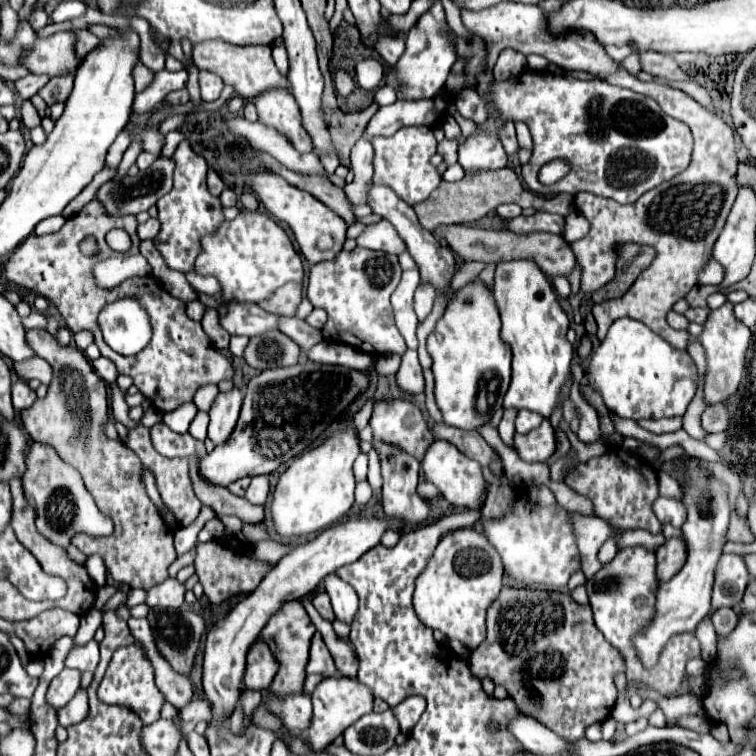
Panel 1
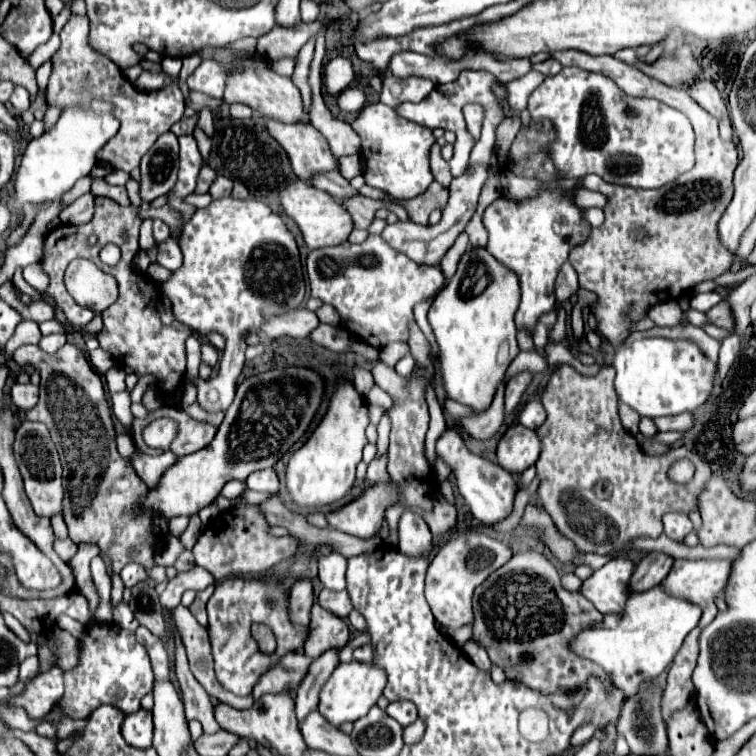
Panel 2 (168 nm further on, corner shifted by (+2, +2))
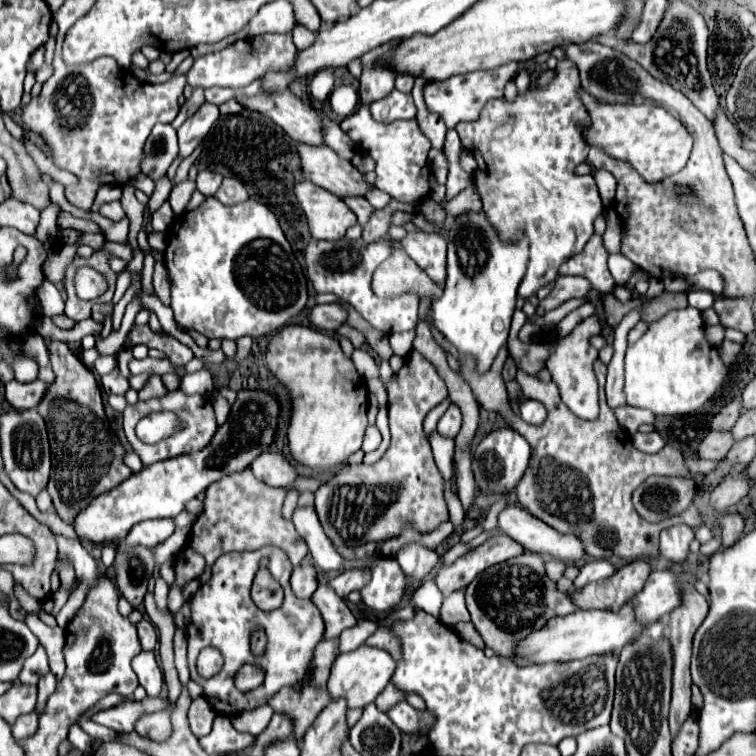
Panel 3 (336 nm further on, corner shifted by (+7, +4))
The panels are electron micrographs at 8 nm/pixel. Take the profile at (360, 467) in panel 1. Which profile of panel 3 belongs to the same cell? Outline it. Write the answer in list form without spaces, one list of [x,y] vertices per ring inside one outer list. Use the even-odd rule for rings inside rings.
[[[370,425],[370,427],[366,429],[366,437],[364,437],[364,445],[362,445],[362,451],[364,451],[364,453],[370,453],[370,451],[378,449],[380,441],[382,441],[382,437],[380,437],[380,431],[378,431],[378,427]]]

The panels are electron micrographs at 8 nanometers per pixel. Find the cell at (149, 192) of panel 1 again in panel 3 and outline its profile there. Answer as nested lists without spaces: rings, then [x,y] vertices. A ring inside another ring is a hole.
[[[158,123],[144,145],[140,171],[144,175],[150,175],[154,181],[160,181],[160,177],[166,177],[166,171],[176,157],[178,157],[176,129],[172,125]]]

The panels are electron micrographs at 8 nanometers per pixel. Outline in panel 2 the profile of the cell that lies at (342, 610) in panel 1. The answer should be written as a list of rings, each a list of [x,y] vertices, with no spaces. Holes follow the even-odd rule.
[[[333,551],[329,555],[317,555],[317,563],[319,563],[319,579],[327,589],[343,591],[347,587],[345,583],[347,559],[341,553]]]

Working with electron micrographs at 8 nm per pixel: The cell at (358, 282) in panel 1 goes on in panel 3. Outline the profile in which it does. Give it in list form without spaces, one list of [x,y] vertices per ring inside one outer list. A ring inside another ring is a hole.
[[[338,239],[338,241],[310,241],[310,245],[304,251],[308,279],[312,281],[316,293],[334,293],[342,301],[350,303],[374,329],[382,333],[398,333],[398,331],[412,331],[416,329],[418,321],[418,297],[412,293],[402,293],[394,299],[382,299],[376,297],[370,289],[372,273],[376,267],[390,257],[392,249],[386,241],[366,243],[364,239],[350,241],[350,239]]]

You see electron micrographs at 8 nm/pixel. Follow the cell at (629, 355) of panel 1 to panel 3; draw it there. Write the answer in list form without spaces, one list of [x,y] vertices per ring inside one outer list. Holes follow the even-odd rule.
[[[694,307],[678,309],[666,313],[662,319],[650,323],[650,329],[626,351],[626,403],[632,407],[648,409],[654,415],[684,415],[698,411],[712,395],[718,393],[726,379],[728,369],[720,361],[720,355],[716,347],[712,347],[704,339],[704,323],[700,317],[700,311]]]

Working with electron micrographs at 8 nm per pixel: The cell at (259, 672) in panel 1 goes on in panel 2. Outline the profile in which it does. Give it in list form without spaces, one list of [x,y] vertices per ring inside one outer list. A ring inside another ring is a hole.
[[[301,651],[285,655],[281,659],[281,663],[273,665],[261,677],[261,681],[255,685],[253,699],[259,701],[265,693],[281,693],[287,687],[291,687],[291,691],[295,691],[301,685],[301,681],[305,679],[305,675],[309,671],[309,665],[311,665],[311,657],[307,657]]]

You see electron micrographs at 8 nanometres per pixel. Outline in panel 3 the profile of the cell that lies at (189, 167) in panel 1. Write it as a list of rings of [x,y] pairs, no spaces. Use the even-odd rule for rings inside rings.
[[[204,103],[190,119],[184,121],[184,125],[177,130],[180,141],[180,161],[184,161],[206,137],[214,121],[218,119],[218,107],[212,103]]]

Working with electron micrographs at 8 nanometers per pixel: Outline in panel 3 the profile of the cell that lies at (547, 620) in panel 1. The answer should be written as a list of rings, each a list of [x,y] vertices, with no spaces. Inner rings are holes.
[[[524,551],[522,555],[504,563],[492,565],[480,573],[466,589],[466,607],[472,615],[476,631],[482,635],[486,647],[494,649],[496,655],[522,663],[516,653],[518,641],[528,637],[532,631],[548,625],[552,617],[568,615],[578,611],[578,605],[568,593],[562,593],[556,583],[546,575],[544,559],[538,553]]]

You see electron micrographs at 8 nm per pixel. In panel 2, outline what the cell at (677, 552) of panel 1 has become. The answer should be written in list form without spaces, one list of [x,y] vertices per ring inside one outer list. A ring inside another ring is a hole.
[[[649,553],[645,555],[633,569],[633,575],[629,579],[627,591],[629,593],[643,593],[647,589],[653,589],[665,579],[665,575],[673,567],[673,557],[665,553]]]

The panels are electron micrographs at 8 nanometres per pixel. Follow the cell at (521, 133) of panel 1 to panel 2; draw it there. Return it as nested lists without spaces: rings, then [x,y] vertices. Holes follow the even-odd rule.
[[[529,71],[525,77],[519,77],[511,83],[507,83],[507,99],[509,99],[509,107],[513,111],[521,111],[527,107],[527,99],[529,95],[535,91],[537,85],[541,85],[541,81],[545,79],[545,75],[541,75],[539,71]]]

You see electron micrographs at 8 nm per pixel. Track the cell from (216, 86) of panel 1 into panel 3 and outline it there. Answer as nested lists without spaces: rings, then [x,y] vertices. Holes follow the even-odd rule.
[[[260,35],[260,37],[248,37],[240,39],[220,51],[202,55],[194,61],[190,71],[186,73],[188,85],[192,89],[202,87],[230,87],[230,89],[242,89],[250,85],[254,79],[266,75],[268,71],[286,71],[294,65],[296,59],[296,45],[292,43],[292,35]]]

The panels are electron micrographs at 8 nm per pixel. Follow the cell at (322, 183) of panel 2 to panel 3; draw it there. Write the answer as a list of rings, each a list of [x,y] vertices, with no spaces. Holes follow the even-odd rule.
[[[344,197],[344,203],[356,213],[360,225],[364,225],[364,223],[368,221],[370,213],[374,211],[374,207],[372,207],[364,197]]]

